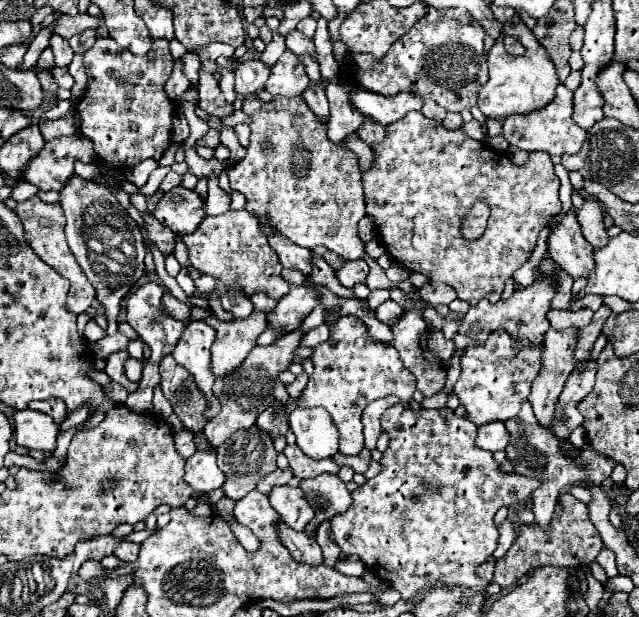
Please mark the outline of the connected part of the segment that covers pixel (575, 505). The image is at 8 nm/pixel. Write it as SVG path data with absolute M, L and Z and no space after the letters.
M563 493L557 501L553 525L549 529L543 529L539 525L523 525L513 547L495 563L493 581L505 589L505 587L511 587L527 571L537 569L537 567L553 565L578 568L578 566L588 564L598 555L591 554L591 544L598 548L594 550L603 548L600 537L601 535L597 535L597 529L593 529L593 523L589 523L587 505L579 499L575 499L571 493Z

